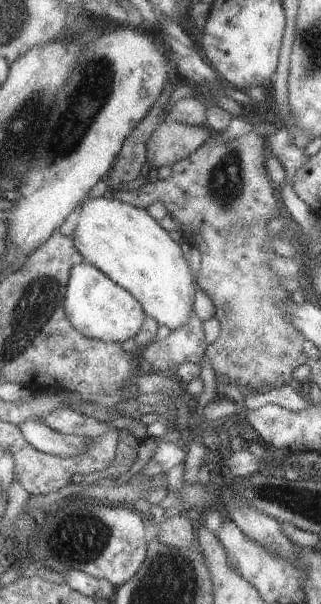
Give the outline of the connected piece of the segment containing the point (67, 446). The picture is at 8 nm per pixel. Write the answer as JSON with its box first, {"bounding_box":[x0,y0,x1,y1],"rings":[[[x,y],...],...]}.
{"bounding_box":[16,418,85,457],"rings":[[[38,418],[25,419],[16,425],[23,439],[37,451],[57,455],[57,457],[73,457],[85,451],[85,436],[62,434],[49,429]]]}

